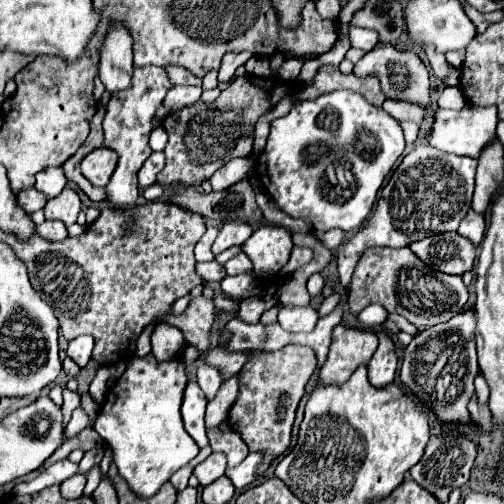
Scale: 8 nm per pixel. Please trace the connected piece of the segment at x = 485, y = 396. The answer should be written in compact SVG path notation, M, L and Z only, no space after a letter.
M478 375L478 377L475 378L474 385L477 393L478 404L482 406L488 402L490 395L489 387L486 385L486 381L484 381L482 375Z

